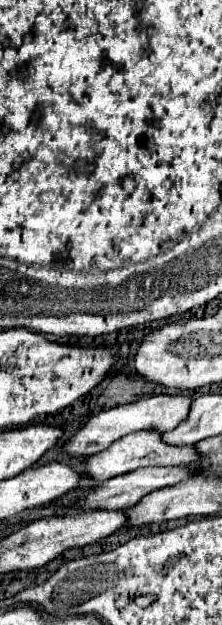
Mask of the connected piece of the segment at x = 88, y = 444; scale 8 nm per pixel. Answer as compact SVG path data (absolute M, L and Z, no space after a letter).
M157 394L157 396L151 396L151 398L137 400L133 404L123 404L123 406L115 406L111 410L103 410L103 412L95 414L75 436L71 436L65 442L63 450L73 454L73 456L91 456L91 454L97 454L97 452L109 448L115 440L119 440L121 436L125 436L129 432L137 432L137 430L145 430L145 428L169 432L169 430L177 428L177 424L181 424L181 420L185 420L185 416L189 414L191 402L193 402L193 396Z

